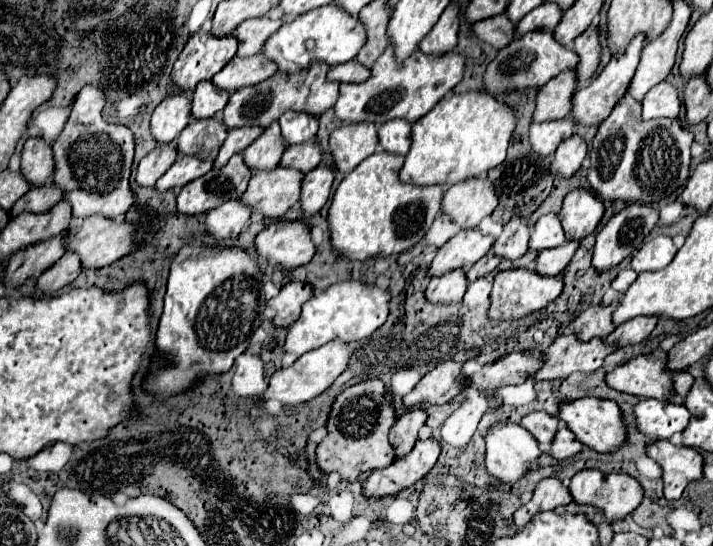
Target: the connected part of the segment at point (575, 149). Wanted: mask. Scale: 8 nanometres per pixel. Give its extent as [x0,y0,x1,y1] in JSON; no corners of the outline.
[552,135,588,177]

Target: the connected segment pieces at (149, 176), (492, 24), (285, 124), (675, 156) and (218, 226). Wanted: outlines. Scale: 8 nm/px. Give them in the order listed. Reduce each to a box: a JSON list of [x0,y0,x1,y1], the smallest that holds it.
[[136,141,178,187],[472,13,516,49],[278,111,318,145],[588,95,692,203],[206,199,252,243]]

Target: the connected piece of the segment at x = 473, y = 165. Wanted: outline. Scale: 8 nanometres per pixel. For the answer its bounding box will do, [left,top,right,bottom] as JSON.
[400,91,514,187]

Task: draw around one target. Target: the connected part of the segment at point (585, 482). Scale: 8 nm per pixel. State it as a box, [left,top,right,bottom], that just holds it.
[570,469,642,521]

